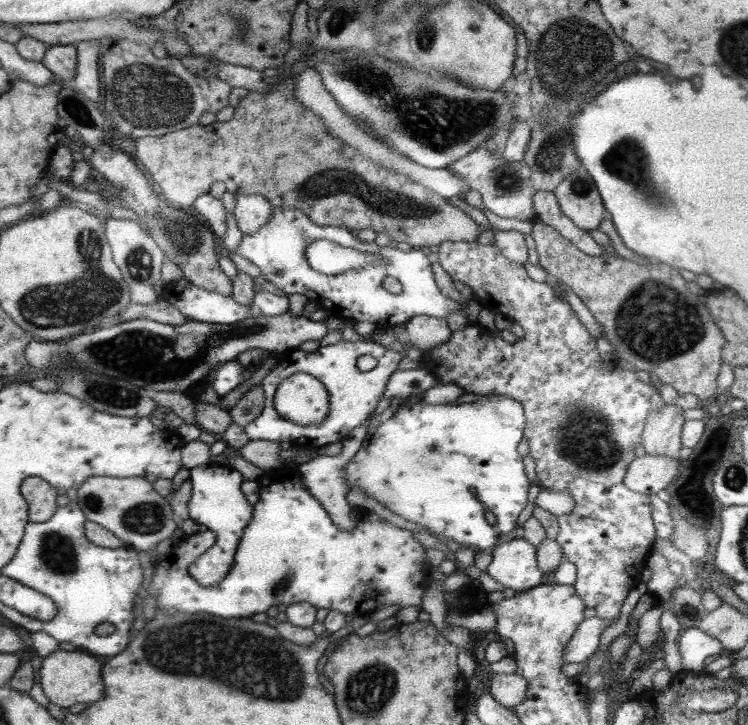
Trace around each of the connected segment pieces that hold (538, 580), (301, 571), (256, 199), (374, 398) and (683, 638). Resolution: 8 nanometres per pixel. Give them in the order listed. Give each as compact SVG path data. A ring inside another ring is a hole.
M514 538L498 544L492 558L487 573L506 589L522 593L545 582L537 564L537 548L527 540Z
M281 464L262 474L258 482L260 496L253 505L252 519L242 531L234 563L221 582L203 588L189 574L189 566L215 543L216 533L210 529L193 535L186 534L180 543L172 545L168 553L155 557L149 596L154 596L157 610L164 614L208 612L222 618L240 618L266 612L270 606L285 607L294 603L310 603L316 608L340 611L350 619L371 614L390 604L398 604L400 608L421 608L422 584L429 582L425 568L428 564L424 547L412 538L412 532L400 530L394 524L380 524L380 521L372 522L364 518L357 520L356 528L352 532L344 532L330 520L322 504L318 504L318 500L306 490L298 466L290 468Z
M236 195L234 215L243 234L253 234L268 220L273 206L262 195Z
M342 340L338 343L319 346L314 352L291 349L281 355L278 364L261 381L264 389L264 408L262 414L256 420L249 422L244 427L246 436L252 440L270 440L282 442L288 440L295 446L308 446L320 448L333 442L342 442L350 431L360 427L370 413L374 412L378 401L384 398L386 381L391 378L398 369L404 353L388 349L374 341L352 342ZM362 354L374 356L378 365L373 370L361 372L357 368L357 358ZM296 373L314 374L318 381L324 384L330 398L330 413L318 423L318 425L300 426L290 420L283 419L274 409L274 396L281 380Z
M697 627L682 630L677 639L677 649L684 662L684 669L693 672L702 672L708 656L726 653L716 638Z

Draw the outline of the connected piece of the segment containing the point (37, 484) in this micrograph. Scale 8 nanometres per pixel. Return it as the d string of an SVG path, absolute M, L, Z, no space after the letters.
M25 478L20 488L29 506L28 520L32 522L46 522L59 507L58 491L42 478Z

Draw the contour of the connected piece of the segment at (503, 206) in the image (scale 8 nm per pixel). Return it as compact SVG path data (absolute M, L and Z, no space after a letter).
M485 147L470 152L465 158L450 165L453 174L464 179L470 187L482 195L485 208L502 218L521 221L535 221L532 197L536 188L530 182L530 168L524 161L508 163L497 155L492 155Z

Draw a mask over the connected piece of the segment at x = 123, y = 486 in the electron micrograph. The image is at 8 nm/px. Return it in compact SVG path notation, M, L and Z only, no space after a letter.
M88 476L78 487L77 496L87 520L106 528L136 551L148 552L151 558L156 554L157 544L171 538L181 524L181 518L173 513L169 499L158 494L145 476Z

